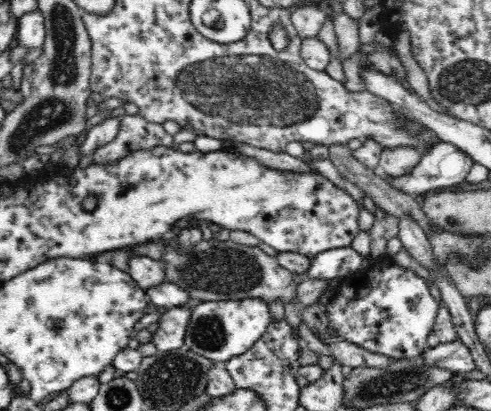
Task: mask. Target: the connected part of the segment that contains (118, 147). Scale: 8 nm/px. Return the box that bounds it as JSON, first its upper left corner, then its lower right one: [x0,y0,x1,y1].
[94,115,173,164]

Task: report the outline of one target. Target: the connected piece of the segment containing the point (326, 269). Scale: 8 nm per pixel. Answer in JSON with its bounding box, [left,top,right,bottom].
[304,247,370,278]

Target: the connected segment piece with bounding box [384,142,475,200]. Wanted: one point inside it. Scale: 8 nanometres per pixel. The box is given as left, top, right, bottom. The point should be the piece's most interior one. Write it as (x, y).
(445, 166)

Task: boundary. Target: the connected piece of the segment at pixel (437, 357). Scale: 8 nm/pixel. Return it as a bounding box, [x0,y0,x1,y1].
[420,340,474,374]

